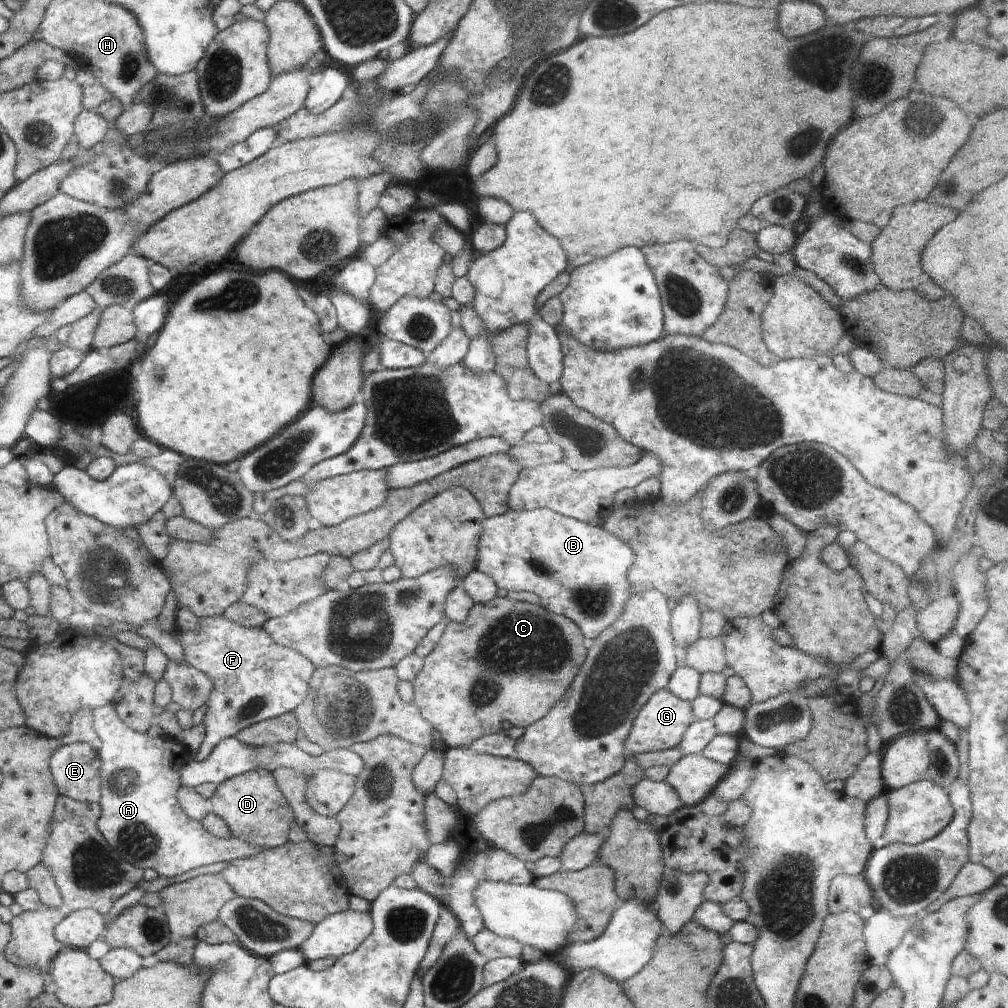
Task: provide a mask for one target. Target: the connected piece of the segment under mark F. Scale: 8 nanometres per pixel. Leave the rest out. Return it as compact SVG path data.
M200 617L196 630L175 629L177 641L184 647L185 661L194 670L206 673L213 682L213 691L207 700L208 708L203 718L204 740L196 760L206 759L212 749L225 738L234 737L241 730L263 721L292 712L306 698L308 683L315 666L294 649L276 644L263 627L245 627L220 617Z

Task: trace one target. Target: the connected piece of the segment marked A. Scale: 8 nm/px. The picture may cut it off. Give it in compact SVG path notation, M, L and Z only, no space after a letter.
M112 705L95 708L92 714L95 731L101 740L101 747L98 750L101 763L101 799L98 802L101 806L101 816L96 821L96 828L116 852L122 852L122 856L130 860L130 864L138 864L140 868L152 868L164 878L174 878L192 868L216 864L223 860L224 862L242 860L268 849L244 842L232 835L227 837L211 835L199 820L184 814L176 793L181 785L181 770L191 756L185 744L170 736L154 738L147 733L139 733L118 716L117 709Z

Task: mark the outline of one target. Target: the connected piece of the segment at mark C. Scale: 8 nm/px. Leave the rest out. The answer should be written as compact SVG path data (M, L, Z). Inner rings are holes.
M494 597L487 603L474 603L466 620L462 622L448 621L445 626L440 640L436 643L434 650L428 656L423 658L423 667L416 675L413 682L414 704L420 709L422 718L427 720L436 732L440 734L440 738L445 742L446 746L466 749L479 736L494 734L502 731L502 722L510 722L513 727L525 729L533 722L540 720L551 708L565 695L570 688L570 682L574 680L574 676L578 674L579 668L582 666L587 655L588 642L582 634L580 627L569 618L556 613L551 613L542 606L536 606L524 601L513 601L508 597Z

